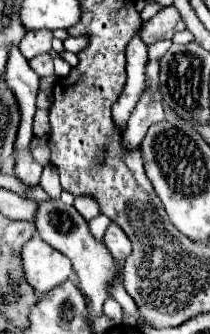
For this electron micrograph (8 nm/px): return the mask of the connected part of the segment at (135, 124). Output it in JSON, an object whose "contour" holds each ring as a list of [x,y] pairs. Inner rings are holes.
{"contour":[[[148,62],[146,66],[146,92],[142,94],[142,100],[138,102],[138,108],[134,108],[134,116],[130,116],[130,124],[122,134],[122,148],[126,152],[134,152],[146,130],[165,120],[164,108],[162,108],[162,94],[158,88],[158,62]]]}

